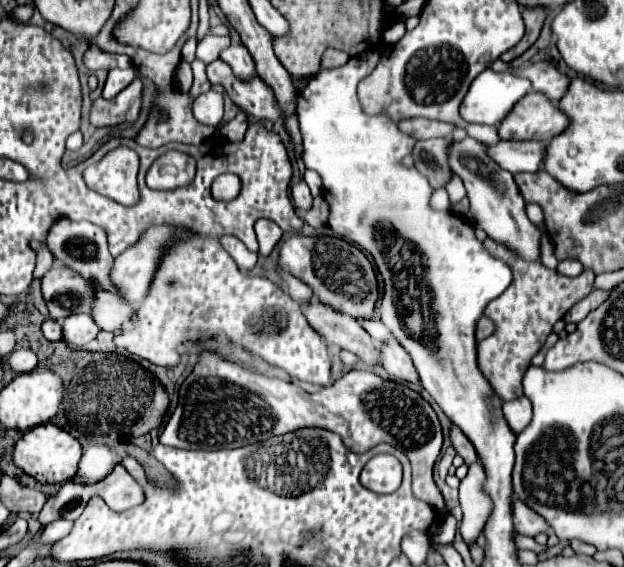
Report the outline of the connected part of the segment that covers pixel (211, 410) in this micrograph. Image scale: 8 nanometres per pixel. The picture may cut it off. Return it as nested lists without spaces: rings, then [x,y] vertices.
[[[201,351],[199,361],[191,375],[183,381],[179,389],[179,405],[169,417],[159,443],[175,447],[175,449],[201,449],[201,451],[215,451],[215,449],[237,449],[245,445],[253,445],[259,441],[265,441],[275,435],[283,435],[301,427],[321,427],[327,431],[333,431],[341,435],[345,445],[355,451],[363,453],[377,443],[389,443],[397,449],[401,449],[412,467],[412,491],[413,495],[431,507],[435,511],[445,513],[445,503],[439,493],[439,489],[433,483],[433,465],[441,453],[443,445],[443,433],[441,433],[441,423],[437,419],[437,413],[433,407],[413,389],[399,385],[391,379],[383,379],[371,371],[361,371],[353,369],[345,373],[341,379],[337,379],[331,387],[319,389],[317,393],[307,393],[299,385],[285,383],[275,377],[265,377],[261,373],[253,373],[233,361],[227,361],[225,357],[217,355],[215,351]]]

